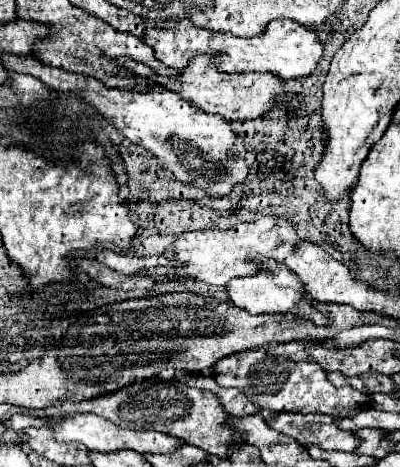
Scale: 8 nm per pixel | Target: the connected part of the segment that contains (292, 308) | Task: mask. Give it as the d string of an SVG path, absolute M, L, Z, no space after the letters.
M265 262L263 270L257 276L249 276L249 278L233 278L227 284L229 290L229 298L235 306L247 310L249 314L295 314L299 318L307 318L311 322L315 322L317 326L331 326L333 322L329 322L329 318L325 314L321 314L313 300L309 298L307 290L301 286L301 280L297 278L297 274L293 274L289 268L277 264L277 262Z

